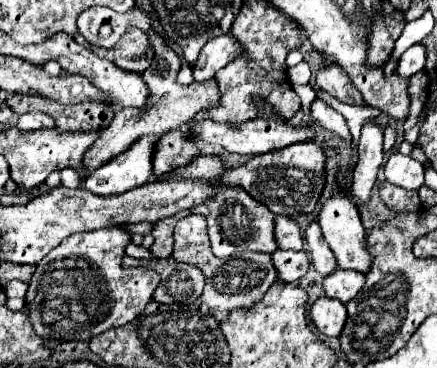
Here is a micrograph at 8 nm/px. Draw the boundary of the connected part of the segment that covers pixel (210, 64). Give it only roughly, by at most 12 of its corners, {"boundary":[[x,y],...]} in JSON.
{"boundary":[[232,34],[212,38],[194,64],[194,82],[236,60],[240,42]]}

